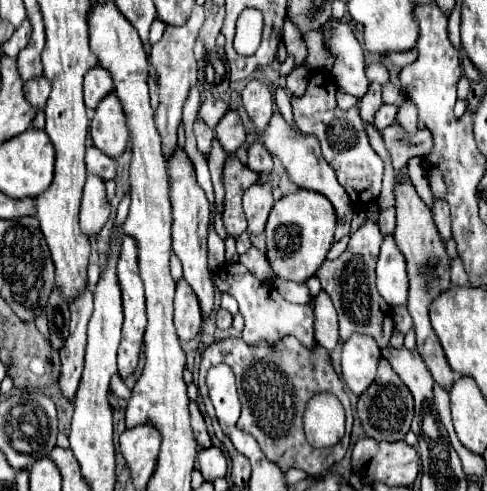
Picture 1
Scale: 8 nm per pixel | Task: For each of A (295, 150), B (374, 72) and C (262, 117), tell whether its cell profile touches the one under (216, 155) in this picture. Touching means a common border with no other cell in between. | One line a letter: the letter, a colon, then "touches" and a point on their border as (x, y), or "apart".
A: apart
B: apart
C: apart

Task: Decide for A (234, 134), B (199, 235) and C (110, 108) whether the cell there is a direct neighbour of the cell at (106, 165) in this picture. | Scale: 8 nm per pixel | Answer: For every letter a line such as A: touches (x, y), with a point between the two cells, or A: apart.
A: apart
B: apart
C: touches (105, 153)

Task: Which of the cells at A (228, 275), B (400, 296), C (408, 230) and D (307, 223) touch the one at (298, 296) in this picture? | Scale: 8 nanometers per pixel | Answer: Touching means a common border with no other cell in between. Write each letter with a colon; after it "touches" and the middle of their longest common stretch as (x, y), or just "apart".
A: touches (284, 296)
B: apart
C: apart
D: touches (290, 279)

